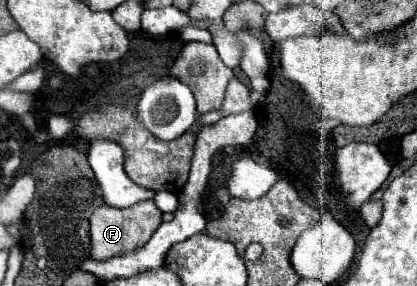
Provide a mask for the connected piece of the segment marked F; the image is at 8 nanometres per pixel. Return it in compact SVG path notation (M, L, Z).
M151 200L137 202L135 206L129 206L125 210L117 210L117 208L103 204L91 214L89 224L91 224L91 232L89 232L91 258L93 260L109 260L113 256L123 256L123 254L129 254L129 252L143 248L143 244L149 242L151 234L161 224L161 210Z

